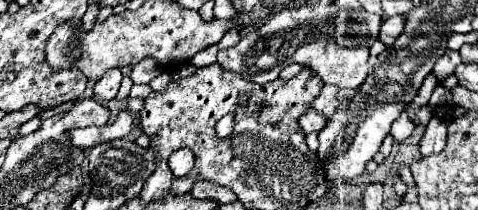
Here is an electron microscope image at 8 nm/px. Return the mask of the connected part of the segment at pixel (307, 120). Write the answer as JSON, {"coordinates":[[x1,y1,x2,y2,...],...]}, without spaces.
{"coordinates":[[309,108,309,110,299,118,299,126,301,126,301,130,303,130,305,134,309,134,309,132,321,132,321,130,325,128,325,124,327,124,327,120,325,120,321,114,317,114,313,108]]}

